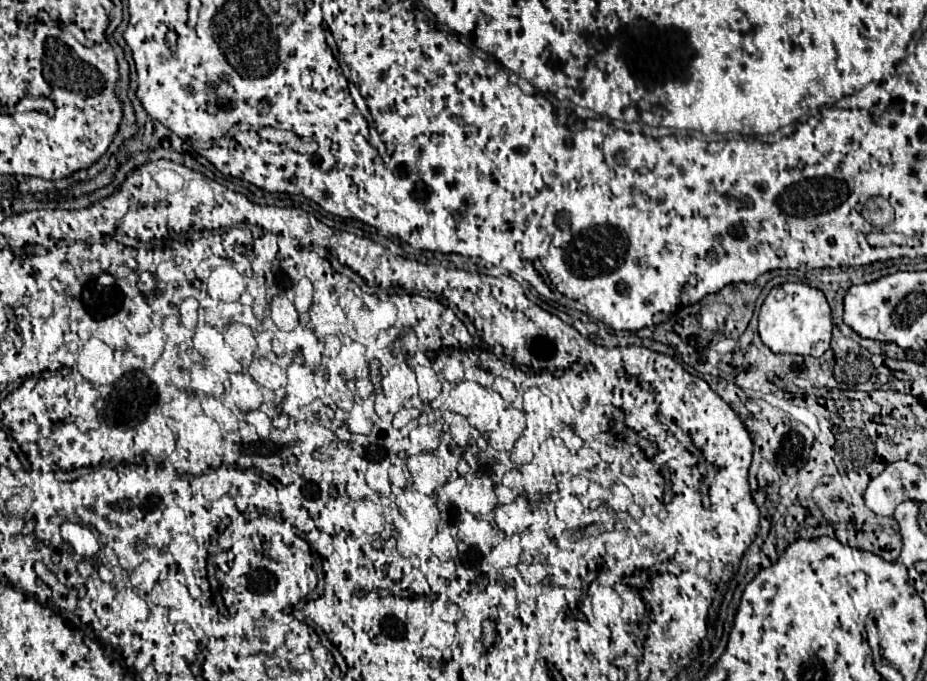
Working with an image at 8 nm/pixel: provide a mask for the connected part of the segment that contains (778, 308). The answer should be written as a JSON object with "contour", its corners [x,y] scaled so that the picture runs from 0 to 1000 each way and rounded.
{"contour":[[[866,414],[836,420],[819,455],[819,493],[836,520],[886,523],[896,502],[896,455],[888,429]]]}

